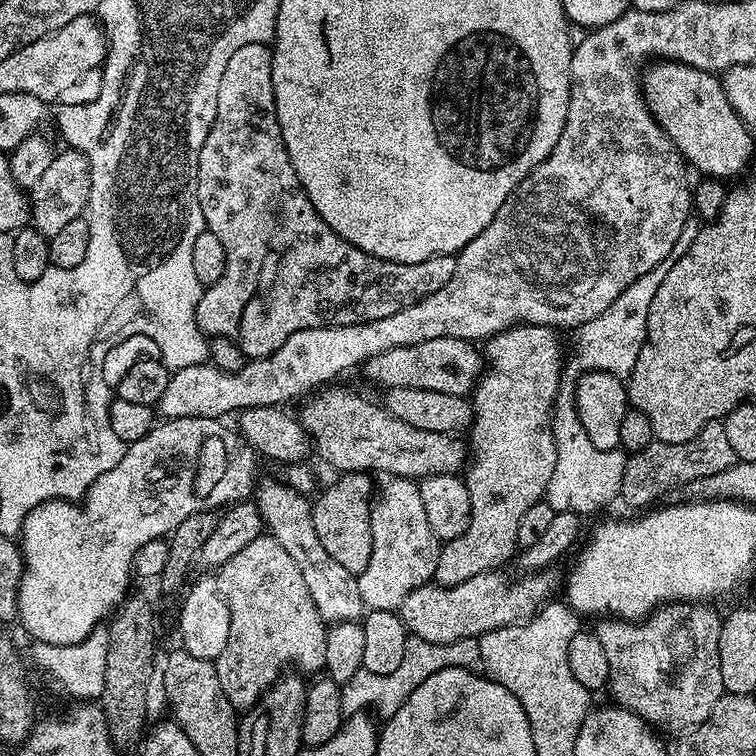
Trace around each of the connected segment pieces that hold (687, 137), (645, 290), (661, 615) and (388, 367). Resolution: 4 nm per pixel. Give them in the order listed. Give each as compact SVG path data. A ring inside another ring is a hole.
M660 58L643 69L642 91L650 114L662 126L670 142L674 142L674 146L695 171L697 168L700 171L698 173L705 177L716 177L724 182L728 180L727 176L736 176L749 167L747 164L752 160L754 138L748 133L748 127L742 122L742 118L738 118L734 106L730 106L730 98L726 98L719 75L703 72L694 66L686 66L677 60Z
M671 259L658 262L654 270L642 274L598 318L590 318L590 322L575 329L576 336L576 368L577 373L609 372L615 376L626 378L634 370L634 362L638 362L638 354L642 354L642 346L646 342L646 322L650 318L650 302L654 302L654 294L658 294L658 286L666 278L672 265Z
M673 602L663 605L656 609L651 616L647 616L645 620L633 622L630 620L618 620L615 618L604 618L599 621L598 626L595 625L594 631L598 642L602 642L602 647L606 653L606 662L610 662L610 674L608 675L607 691L612 692L612 696L617 705L626 710L630 710L634 714L638 714L646 723L652 725L653 728L661 733L676 732L675 734L683 734L692 731L692 729L704 724L706 718L710 718L710 710L714 710L714 706L719 702L721 696L725 695L722 686L722 670L718 666L718 634L720 633L721 613L716 613L715 607L709 606L704 602Z
M430 338L430 342L418 342L414 346L398 346L394 350L386 350L386 354L374 354L374 358L362 366L365 378L381 384L384 390L438 390L438 394L463 397L475 389L485 371L486 360L481 349L471 340L458 338Z

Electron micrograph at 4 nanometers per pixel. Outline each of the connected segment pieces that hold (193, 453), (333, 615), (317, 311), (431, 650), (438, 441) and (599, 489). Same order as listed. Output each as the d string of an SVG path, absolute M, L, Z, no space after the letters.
M178 418L177 420L164 420L157 423L138 442L125 447L122 462L118 462L118 466L114 466L114 470L106 470L106 474L102 474L102 478L98 478L94 482L94 486L90 486L90 490L85 494L83 500L79 502L47 500L38 506L34 506L34 510L30 510L30 514L26 514L24 525L20 527L18 537L20 553L24 556L24 577L18 592L20 610L18 620L19 623L24 623L24 628L33 636L31 638L33 641L42 644L82 642L95 628L101 627L115 613L116 609L124 603L130 592L128 583L134 580L136 555L142 550L142 546L146 546L146 542L154 542L167 537L183 520L190 518L190 514L220 510L225 506L231 506L240 503L242 500L247 500L253 495L258 484L258 481L256 481L258 454L247 444L239 431L232 429L231 432L224 424L227 423L223 419L215 420L214 418Z
M284 482L268 484L265 488L260 486L254 492L254 503L260 508L267 531L279 542L282 550L286 550L286 554L290 554L290 558L294 558L294 562L298 562L298 570L302 570L302 578L306 582L307 589L310 590L310 596L312 596L322 619L329 625L341 624L347 620L359 621L365 615L366 607L359 594L357 573L346 570L346 566L334 562L334 558L330 558L330 554L326 554L326 546L322 546L322 542L318 538L318 530L314 528L313 501L308 499L309 497L305 493L295 492Z
M251 44L238 46L234 54L230 54L230 62L226 62L226 71L222 73L222 82L218 85L218 114L214 114L214 126L210 126L210 134L206 134L206 142L202 142L202 154L198 154L198 206L202 206L202 214L207 231L218 234L222 247L226 249L226 274L218 278L216 284L207 285L200 293L200 301L196 307L196 324L205 336L229 336L240 347L240 352L248 360L257 360L263 356L274 354L282 342L290 338L290 334L298 334L298 330L311 328L326 328L328 326L350 326L351 324L365 324L380 318L390 318L400 310L406 310L414 302L442 290L450 278L454 278L456 256L435 256L423 260L420 264L399 264L382 258L374 258L358 246L346 242L330 228L314 210L306 190L298 182L298 174L294 174L294 166L290 162L290 154L286 154L286 142L282 142L282 134L278 126L278 114L274 102L274 82L272 81L272 49L268 44Z
M412 636L406 642L406 658L402 658L402 666L394 670L394 674L370 674L361 670L350 678L340 690L342 694L342 708L345 717L355 716L356 713L371 709L371 704L376 704L376 708L384 718L393 716L399 710L400 705L430 678L430 674L438 674L438 670L447 668L470 668L473 670L483 669L482 650L479 639L459 640L449 644L435 644L426 642L418 636Z
M328 386L309 395L303 401L304 409L298 412L298 419L304 431L308 433L309 441L314 445L314 452L317 452L330 467L337 468L337 473L385 472L385 477L388 478L407 478L419 482L425 476L455 476L465 467L470 452L465 441L464 444L460 441L463 439L446 432L418 430L415 426L409 426L408 423L394 418L394 414L390 414L383 403L371 404L366 397L359 396L348 388L336 387Z
M574 414L552 417L552 433L556 443L556 461L554 474L550 474L548 489L544 491L544 500L557 512L576 512L581 518L587 518L591 512L604 508L613 499L619 497L622 486L622 470L626 470L628 456L598 450L590 438L586 438L586 430L582 430L582 422Z

